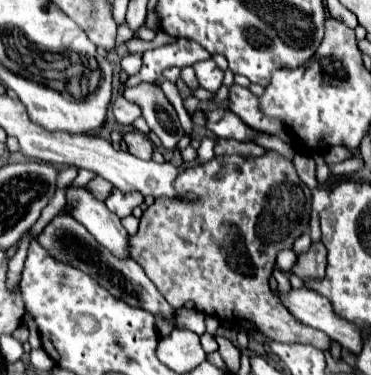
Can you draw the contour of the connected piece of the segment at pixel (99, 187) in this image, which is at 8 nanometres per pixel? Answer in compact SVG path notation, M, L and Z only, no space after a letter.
M96 176L96 178L94 178L92 182L88 182L86 186L90 186L90 190L94 190L94 194L98 194L98 198L102 198L102 200L106 200L108 194L112 192L110 182L106 182L102 176Z

